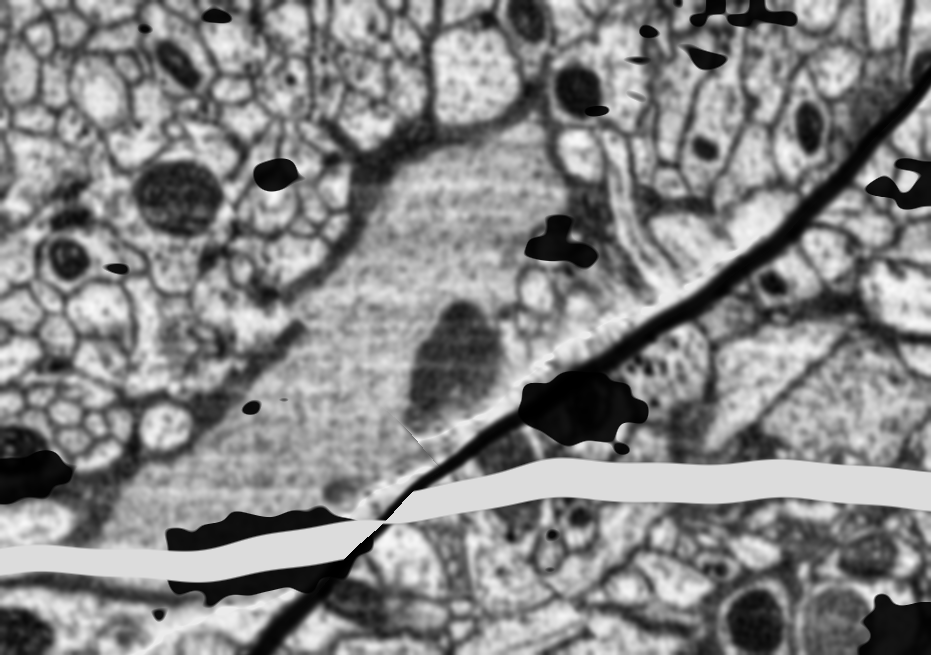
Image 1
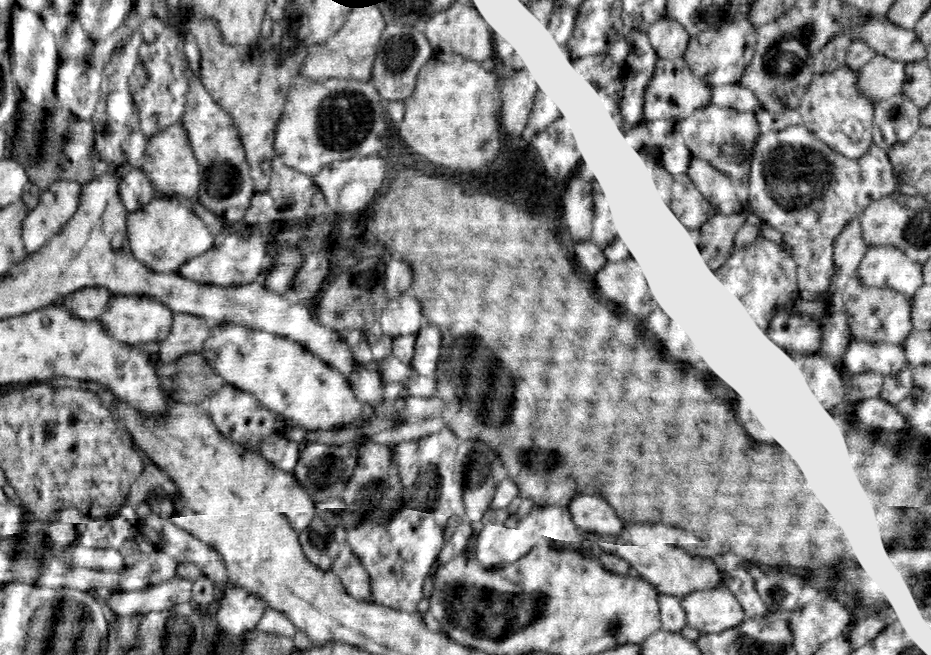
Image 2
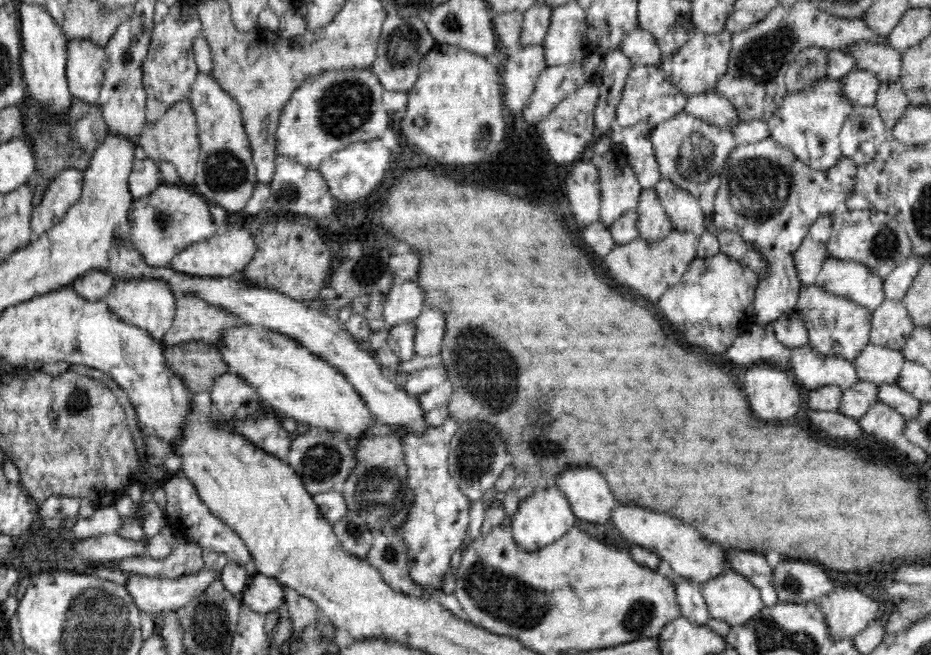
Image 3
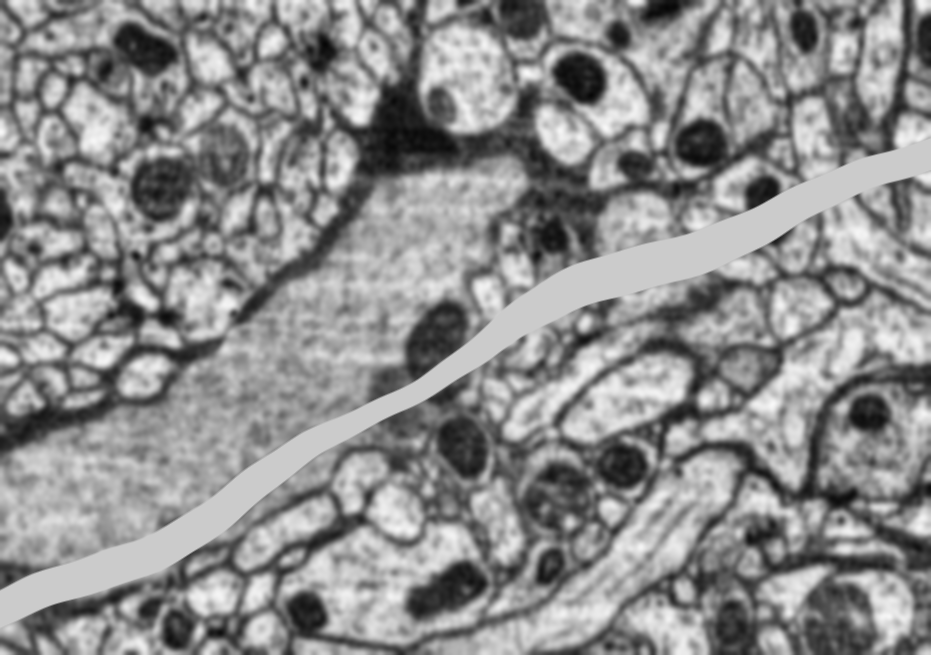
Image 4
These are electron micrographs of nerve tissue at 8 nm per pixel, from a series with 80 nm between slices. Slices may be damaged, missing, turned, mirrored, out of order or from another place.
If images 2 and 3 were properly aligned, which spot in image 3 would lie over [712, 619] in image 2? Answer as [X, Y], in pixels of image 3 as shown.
[739, 612]

